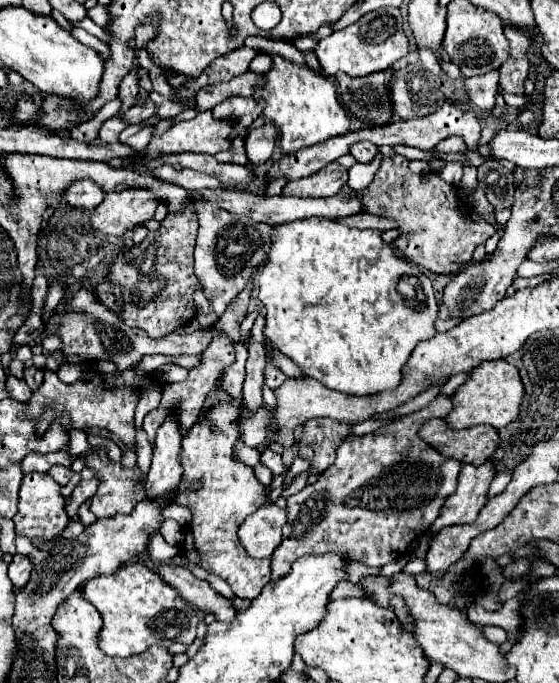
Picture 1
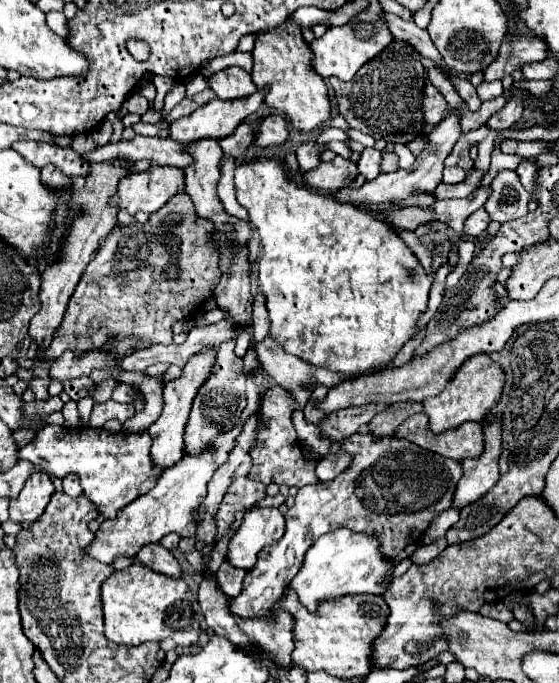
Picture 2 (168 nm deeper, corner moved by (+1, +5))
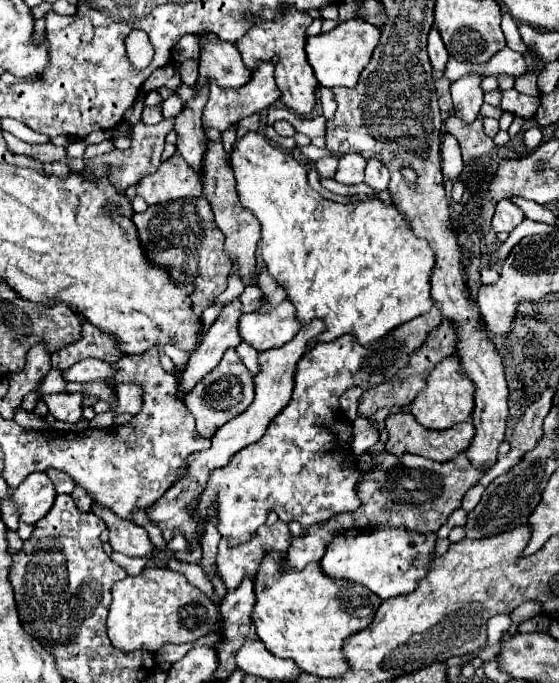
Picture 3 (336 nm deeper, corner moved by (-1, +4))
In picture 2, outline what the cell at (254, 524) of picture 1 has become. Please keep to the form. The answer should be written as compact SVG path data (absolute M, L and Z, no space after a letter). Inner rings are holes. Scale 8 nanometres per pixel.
M251 508L229 542L227 558L233 566L251 570L257 554L283 536L285 518L277 508Z

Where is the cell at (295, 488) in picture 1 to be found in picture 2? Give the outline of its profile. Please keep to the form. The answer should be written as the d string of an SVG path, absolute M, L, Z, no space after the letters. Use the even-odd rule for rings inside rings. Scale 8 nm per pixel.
M273 386L263 402L261 402L261 422L259 422L259 434L257 434L257 446L251 450L253 456L253 468L249 472L251 480L261 480L263 484L287 484L287 486L295 486L295 488L303 488L303 486L317 484L317 476L315 476L315 464L307 462L303 458L301 452L301 444L297 440L297 434L293 430L291 424L291 410L297 408L297 404L293 402L291 394L281 388L281 386Z

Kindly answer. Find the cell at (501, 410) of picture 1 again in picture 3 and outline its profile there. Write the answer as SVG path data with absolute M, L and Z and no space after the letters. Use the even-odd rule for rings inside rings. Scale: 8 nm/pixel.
M451 355L451 357L443 359L443 363L439 363L439 367L435 367L435 371L431 371L431 375L427 377L425 389L409 405L411 415L427 429L439 429L439 431L449 429L455 423L467 421L471 417L473 395L475 395L475 387L471 383L471 379L463 373L459 357Z

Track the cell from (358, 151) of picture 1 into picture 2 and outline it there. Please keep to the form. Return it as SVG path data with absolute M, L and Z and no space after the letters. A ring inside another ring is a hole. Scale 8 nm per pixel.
M363 148L357 166L359 166L359 172L367 180L373 180L373 178L379 176L379 172L381 172L379 170L379 164L381 164L381 152L375 150L375 148Z

